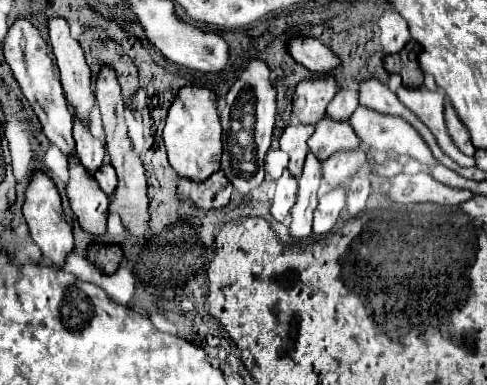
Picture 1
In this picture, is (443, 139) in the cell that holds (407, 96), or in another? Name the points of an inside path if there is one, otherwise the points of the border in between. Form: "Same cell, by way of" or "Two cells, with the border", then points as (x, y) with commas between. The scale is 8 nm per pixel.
Same cell, by way of (424, 112)

